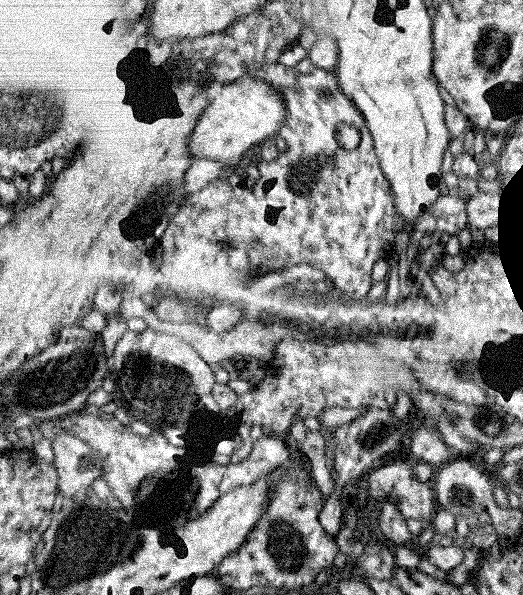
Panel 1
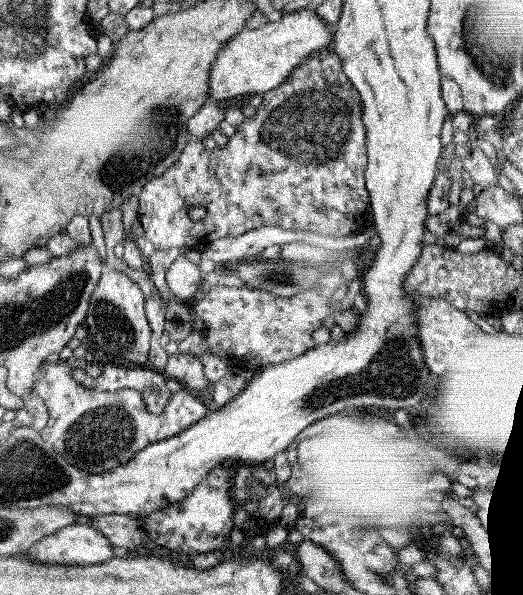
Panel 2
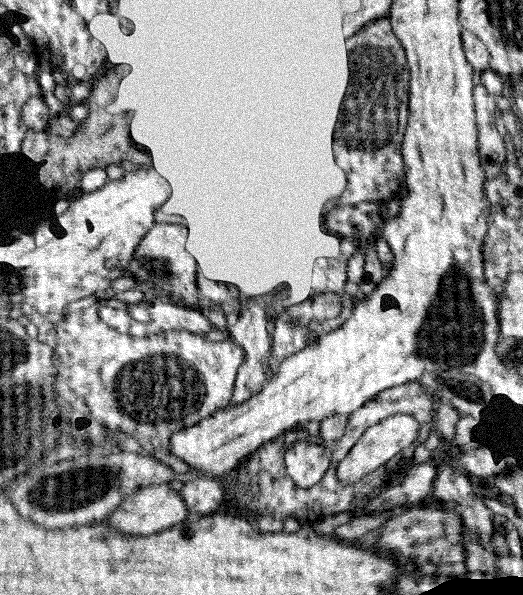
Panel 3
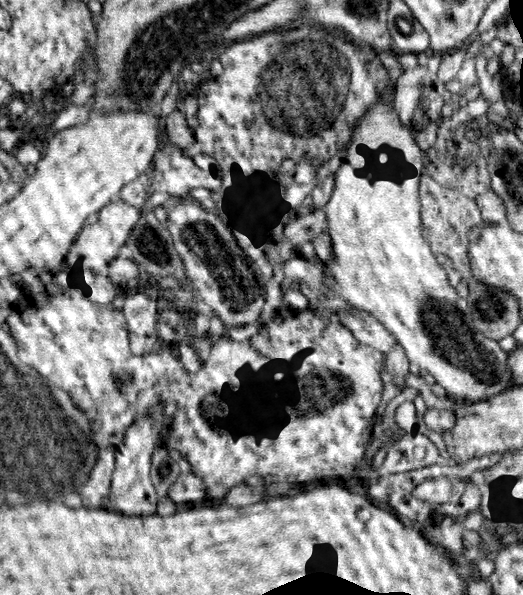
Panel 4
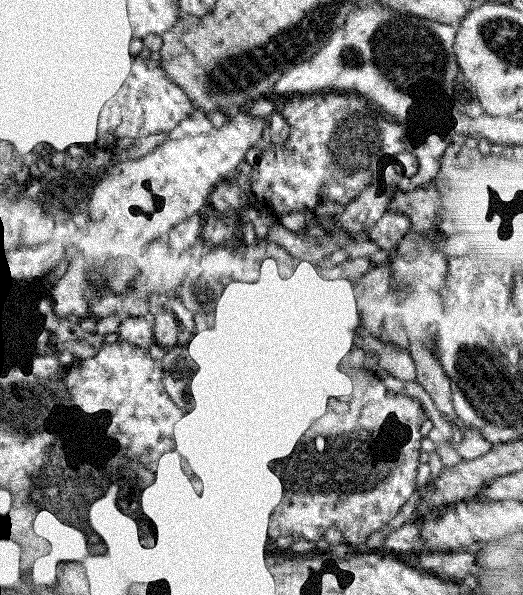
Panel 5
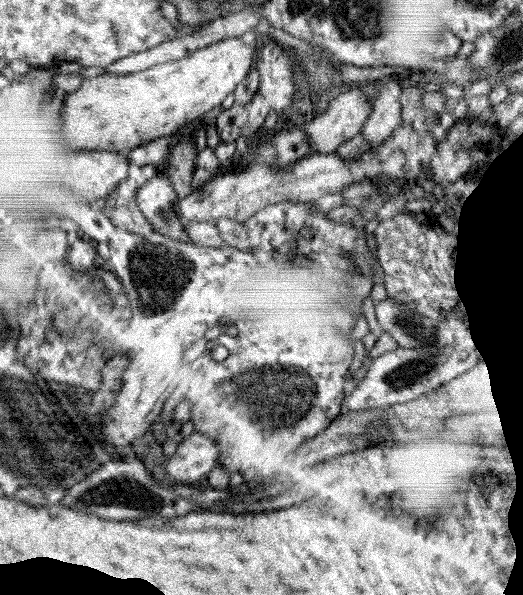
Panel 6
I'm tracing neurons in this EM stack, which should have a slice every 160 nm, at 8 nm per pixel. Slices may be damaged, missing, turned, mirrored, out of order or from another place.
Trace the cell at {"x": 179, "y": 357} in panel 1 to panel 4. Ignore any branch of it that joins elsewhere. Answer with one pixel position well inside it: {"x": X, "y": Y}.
{"x": 97, "y": 247}

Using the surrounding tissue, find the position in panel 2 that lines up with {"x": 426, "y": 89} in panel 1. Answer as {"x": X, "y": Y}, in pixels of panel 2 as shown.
{"x": 419, "y": 62}

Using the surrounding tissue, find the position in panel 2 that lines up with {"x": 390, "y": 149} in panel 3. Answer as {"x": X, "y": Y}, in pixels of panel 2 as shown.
{"x": 353, "y": 185}

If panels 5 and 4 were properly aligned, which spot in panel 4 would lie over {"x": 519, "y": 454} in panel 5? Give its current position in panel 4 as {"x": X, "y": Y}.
{"x": 471, "y": 385}

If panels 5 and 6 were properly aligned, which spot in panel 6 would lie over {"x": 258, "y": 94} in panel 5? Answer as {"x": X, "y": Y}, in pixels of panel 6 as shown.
{"x": 234, "y": 33}

